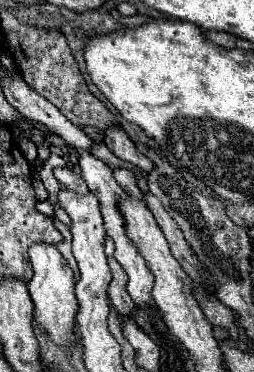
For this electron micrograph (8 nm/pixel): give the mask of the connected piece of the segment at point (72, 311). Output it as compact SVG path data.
M34 244L30 248L30 262L34 268L34 276L28 284L30 298L34 302L34 324L58 346L72 348L80 338L74 334L74 320L78 314L78 298L74 292L74 272L70 270L64 256L56 250L56 246Z

